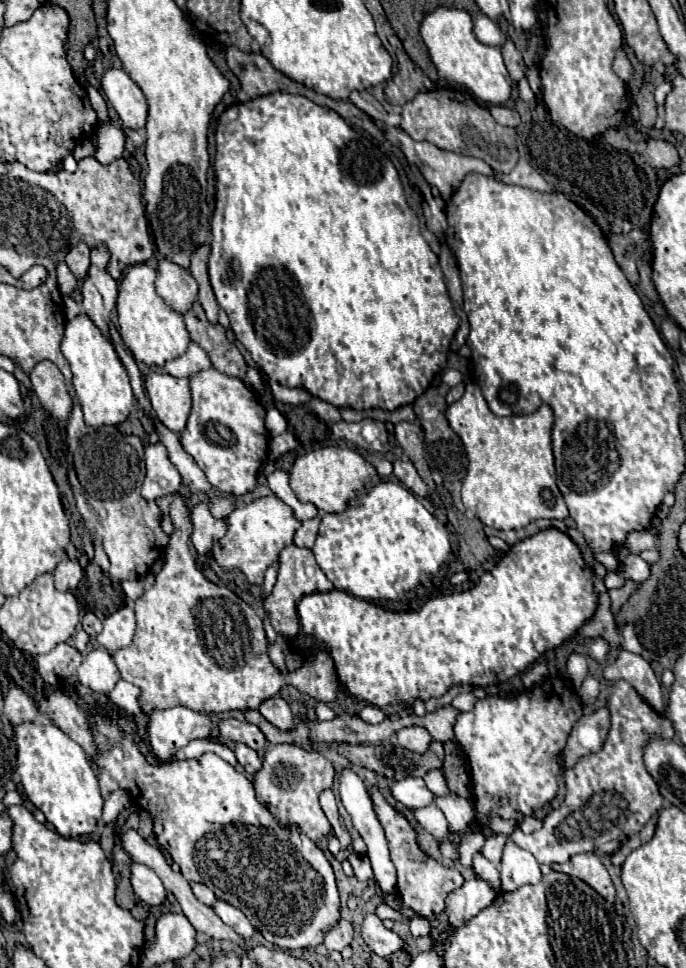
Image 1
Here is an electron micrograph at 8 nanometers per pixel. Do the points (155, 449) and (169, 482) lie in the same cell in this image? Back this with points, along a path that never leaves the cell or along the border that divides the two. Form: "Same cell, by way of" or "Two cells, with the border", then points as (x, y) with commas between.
Same cell, by way of (161, 465)

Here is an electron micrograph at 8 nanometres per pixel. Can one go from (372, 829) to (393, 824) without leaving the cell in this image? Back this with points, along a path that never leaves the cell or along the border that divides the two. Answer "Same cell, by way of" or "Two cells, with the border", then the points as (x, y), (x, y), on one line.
Two cells, with the border (369, 789), (376, 816), (384, 829), (391, 859), (397, 870), (396, 894)

